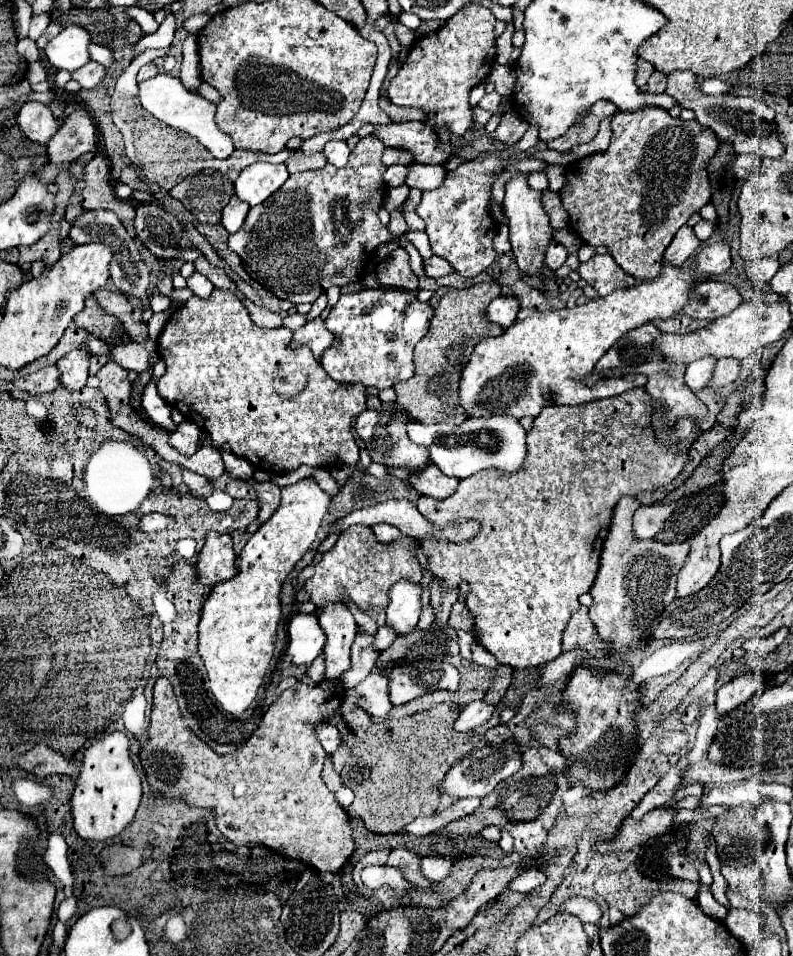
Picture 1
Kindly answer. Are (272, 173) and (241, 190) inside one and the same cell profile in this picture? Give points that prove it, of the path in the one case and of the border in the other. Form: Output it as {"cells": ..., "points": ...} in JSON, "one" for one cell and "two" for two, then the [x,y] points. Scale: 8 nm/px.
{"cells":"one","points":[[255,178]]}

